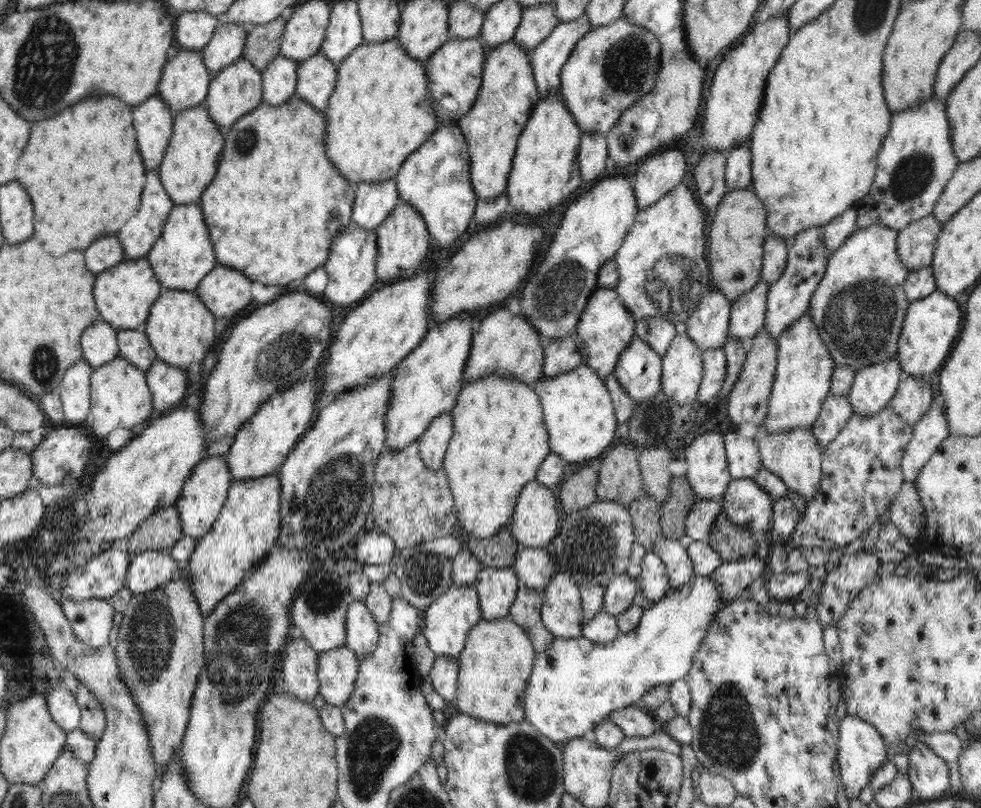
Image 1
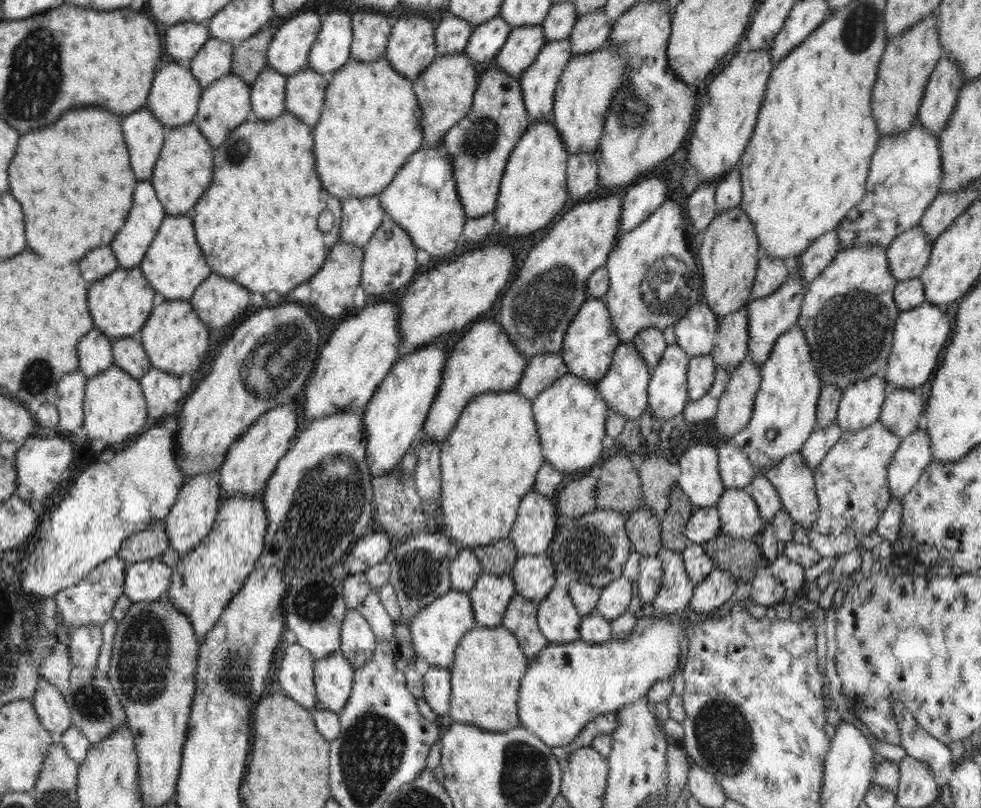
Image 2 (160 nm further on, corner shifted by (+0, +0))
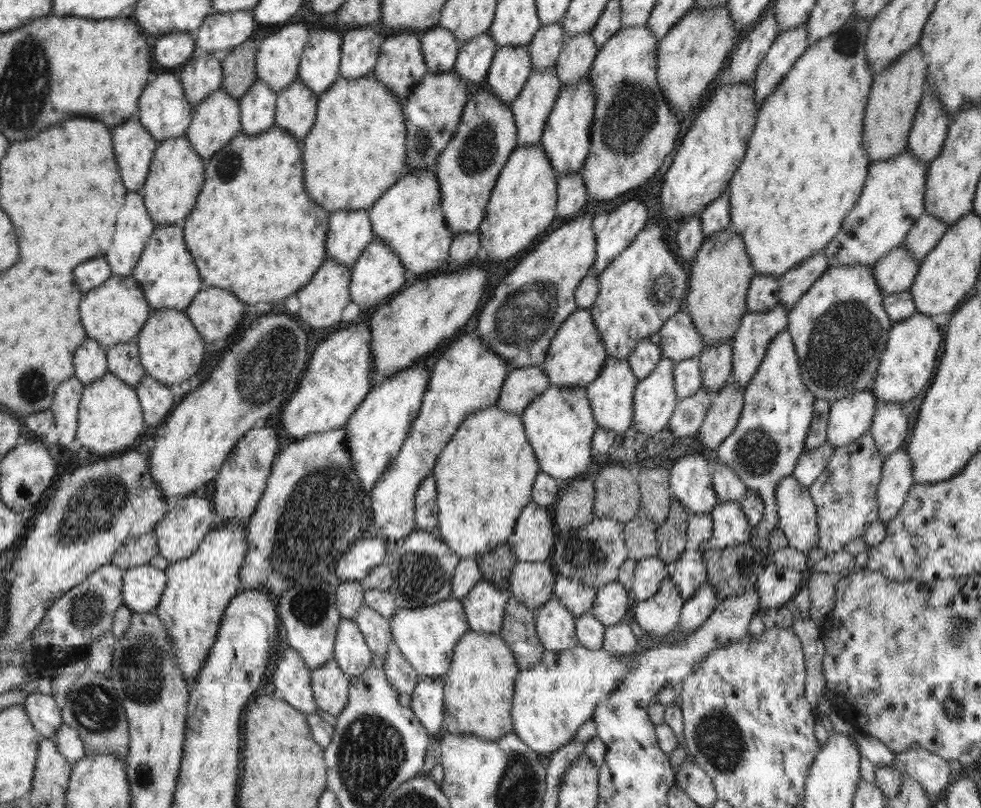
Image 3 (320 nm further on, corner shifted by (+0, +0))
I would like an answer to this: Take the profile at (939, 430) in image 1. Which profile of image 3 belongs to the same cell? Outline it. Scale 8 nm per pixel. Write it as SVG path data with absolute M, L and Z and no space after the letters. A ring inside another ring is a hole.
M896 450L884 459L877 488L879 520L890 522L906 500L910 487L915 483L908 451Z

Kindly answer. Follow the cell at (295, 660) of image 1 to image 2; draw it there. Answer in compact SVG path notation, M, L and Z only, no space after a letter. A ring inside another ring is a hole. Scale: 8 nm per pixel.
M298 643L287 645L284 650L278 682L281 683L282 692L295 700L306 709L314 709L317 702L313 666L315 659Z

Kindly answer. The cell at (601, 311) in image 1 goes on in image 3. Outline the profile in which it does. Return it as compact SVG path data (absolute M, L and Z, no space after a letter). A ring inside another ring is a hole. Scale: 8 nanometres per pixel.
M577 309L564 320L560 330L556 332L548 348L548 356L540 365L542 371L550 379L550 387L562 389L586 387L592 384L602 372L608 355L598 329L592 321L592 314L588 309Z

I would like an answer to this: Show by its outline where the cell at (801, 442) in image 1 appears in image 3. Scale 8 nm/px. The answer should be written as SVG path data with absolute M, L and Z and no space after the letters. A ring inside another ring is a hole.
M793 475L785 476L776 485L775 497L779 526L787 538L788 547L809 553L819 541L816 505L809 487L800 484Z

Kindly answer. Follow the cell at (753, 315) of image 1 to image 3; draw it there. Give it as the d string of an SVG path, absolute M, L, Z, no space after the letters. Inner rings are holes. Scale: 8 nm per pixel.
M732 339L705 348L697 358L702 373L702 387L718 392L732 376Z

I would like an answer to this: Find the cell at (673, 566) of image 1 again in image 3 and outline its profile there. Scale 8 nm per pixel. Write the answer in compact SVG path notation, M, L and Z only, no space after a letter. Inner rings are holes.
M668 572L658 593L633 608L634 618L646 638L656 642L677 629L684 601Z

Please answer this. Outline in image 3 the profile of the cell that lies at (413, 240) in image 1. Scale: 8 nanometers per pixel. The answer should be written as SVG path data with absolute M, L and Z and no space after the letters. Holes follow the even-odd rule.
M375 237L352 265L349 284L350 300L358 304L362 315L366 315L368 310L373 311L373 308L378 308L403 289L406 284L406 277L404 277L406 273L407 270L393 248L390 248L379 237Z

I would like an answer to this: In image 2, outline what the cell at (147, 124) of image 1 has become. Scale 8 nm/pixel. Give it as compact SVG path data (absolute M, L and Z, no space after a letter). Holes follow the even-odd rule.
M146 108L123 116L121 129L136 180L150 180L163 148L167 129Z

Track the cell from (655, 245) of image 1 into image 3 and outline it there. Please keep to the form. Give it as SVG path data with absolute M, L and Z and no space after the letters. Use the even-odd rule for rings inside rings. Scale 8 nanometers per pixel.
M651 218L646 226L636 235L634 242L628 245L599 274L599 293L596 302L591 306L592 321L606 348L610 358L627 360L636 344L644 338L660 332L662 324L670 320L670 316L684 311L684 300L689 291L689 269L682 267L682 260L668 249L664 242L666 226L658 219Z

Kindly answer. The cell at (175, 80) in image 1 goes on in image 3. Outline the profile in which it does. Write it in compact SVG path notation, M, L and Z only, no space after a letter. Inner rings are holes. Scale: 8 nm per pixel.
M168 71L158 74L156 80L144 87L138 107L139 114L135 118L156 141L185 136L193 117L193 107L185 97L182 83Z

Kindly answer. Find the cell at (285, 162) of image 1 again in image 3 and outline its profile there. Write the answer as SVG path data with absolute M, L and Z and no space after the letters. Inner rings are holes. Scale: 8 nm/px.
M277 124L266 132L258 135L244 134L240 132L220 151L215 152L206 162L204 182L196 199L190 215L185 218L183 224L184 242L186 248L194 259L200 278L205 287L215 286L232 292L244 304L254 305L258 302L282 304L285 298L297 293L314 276L316 269L326 260L327 250L325 247L327 230L329 227L329 212L310 200L311 196L305 191L304 186L304 163L302 158L302 142L295 139L289 132L280 128Z

